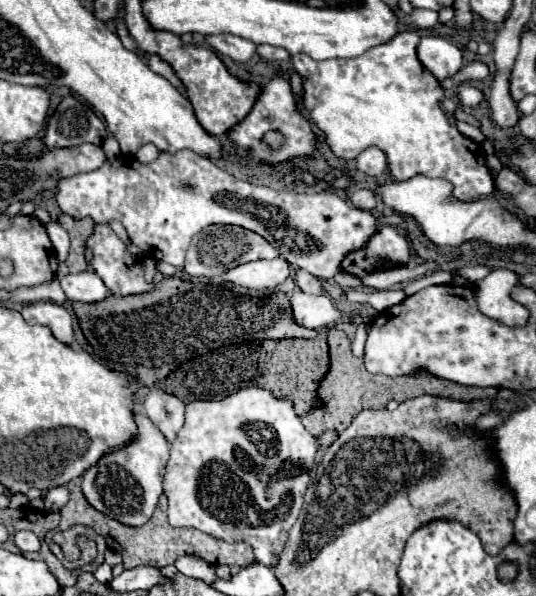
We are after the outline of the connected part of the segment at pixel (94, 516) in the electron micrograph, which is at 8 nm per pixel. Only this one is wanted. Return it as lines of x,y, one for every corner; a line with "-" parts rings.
74,478
68,482
68,490
70,490
70,500
68,504
60,510
62,514
62,522
58,526
58,530
66,530
74,524
86,524
92,526
96,530
96,534
100,534
110,550
116,550
122,554
124,558
124,568
136,568
136,566
154,566
154,568
164,568
168,564
174,564
180,556
188,556
194,554
202,560
206,560
208,564
216,566
216,564
228,564
228,566
248,566
254,562
254,554
250,550
250,546
246,546
246,542
238,542
238,544
228,544
228,542
218,542
216,538
210,538
208,534
202,534
200,530
194,528
174,528
166,522
166,496
162,494
158,500
158,506
152,514
152,518
142,524
142,526
128,526
122,524
102,512
98,512
96,508
92,508
88,504
88,500
84,498
82,490
80,490
82,478

